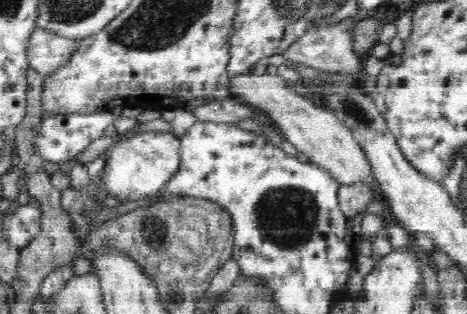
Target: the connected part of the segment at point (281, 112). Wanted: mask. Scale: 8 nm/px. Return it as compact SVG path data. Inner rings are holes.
M268 73L266 75L235 76L229 84L230 94L234 93L238 97L238 101L241 101L241 104L250 105L250 107L256 107L256 109L262 109L264 113L268 113L272 117L276 129L286 137L286 142L294 145L298 151L307 155L310 162L320 165L321 169L327 170L340 185L368 184L370 188L374 188L374 192L378 192L371 163L365 156L359 142L352 135L352 130L347 125L344 125L343 121L336 118L336 115L331 110L322 107L312 98L288 93L288 87L284 83L280 83L278 77L278 75L268 75Z

